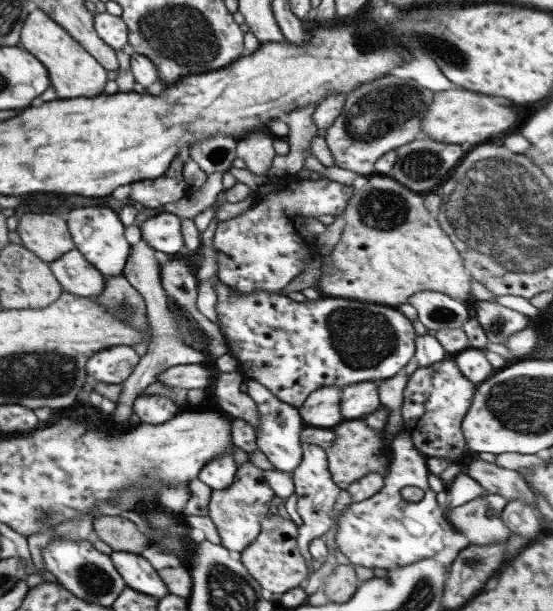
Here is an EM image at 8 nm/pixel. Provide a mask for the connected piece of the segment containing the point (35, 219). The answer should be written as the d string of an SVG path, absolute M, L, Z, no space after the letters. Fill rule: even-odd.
M27 213L21 217L16 232L22 245L46 262L55 261L76 248L67 223L57 215Z

